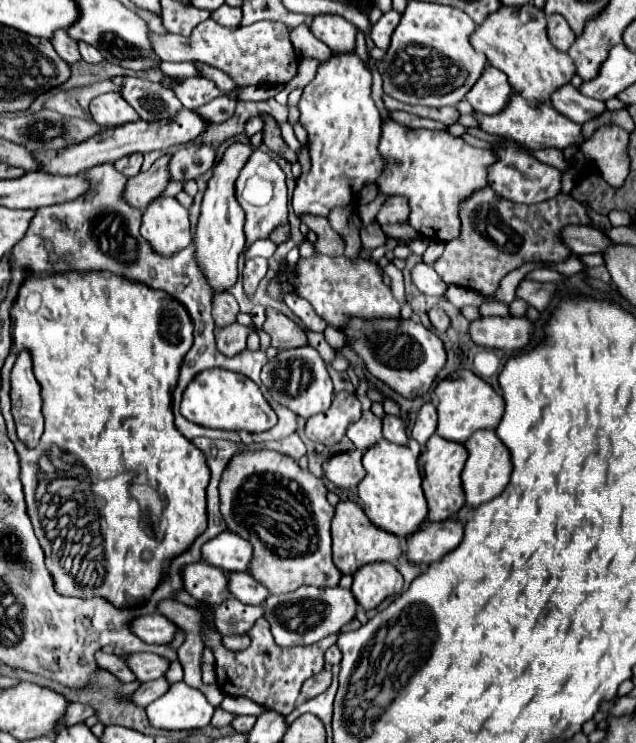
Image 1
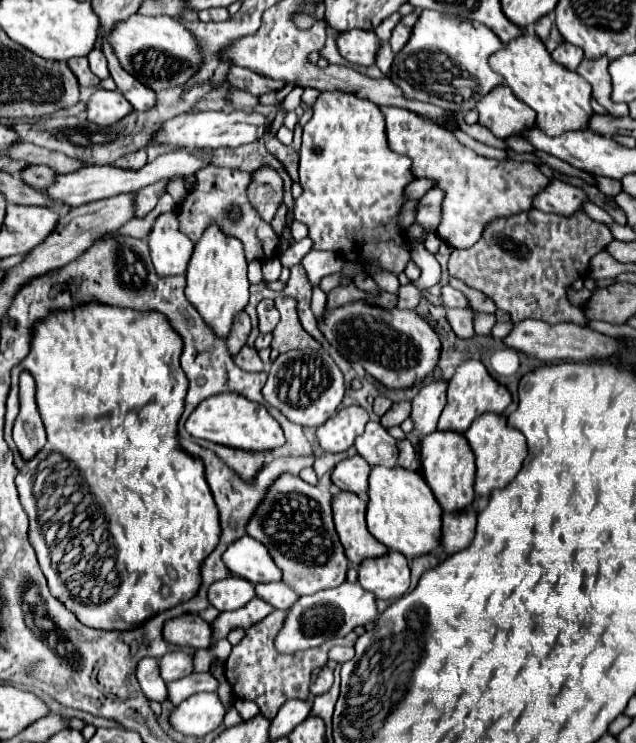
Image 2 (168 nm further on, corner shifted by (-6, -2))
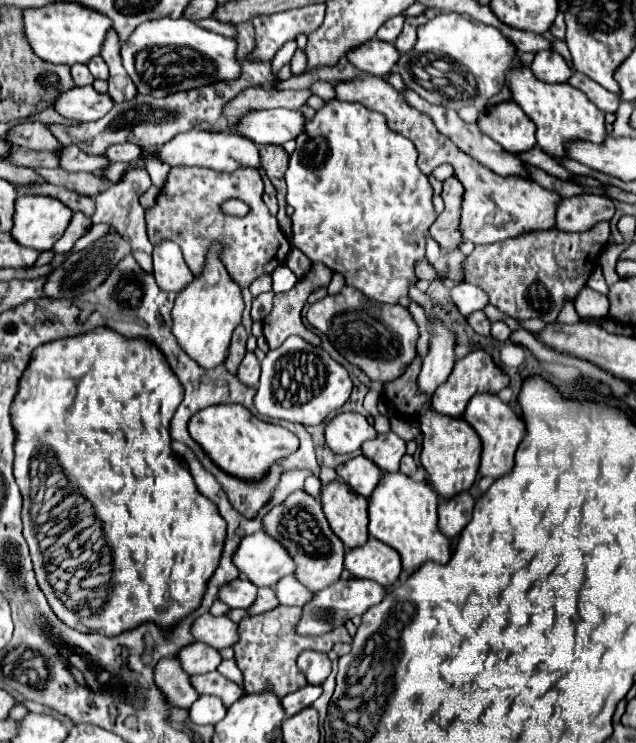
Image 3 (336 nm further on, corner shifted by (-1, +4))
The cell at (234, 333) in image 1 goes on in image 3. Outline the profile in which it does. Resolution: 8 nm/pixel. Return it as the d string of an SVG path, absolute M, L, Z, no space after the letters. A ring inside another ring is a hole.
M248 352L246 358L242 360L240 368L238 368L238 380L246 386L256 388L258 386L258 378L260 378L260 362L256 360L254 352Z

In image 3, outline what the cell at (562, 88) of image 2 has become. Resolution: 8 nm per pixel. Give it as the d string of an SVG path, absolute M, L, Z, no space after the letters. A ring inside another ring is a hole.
M516 66L510 72L510 92L512 92L512 100L536 124L538 146L548 156L556 160L568 158L566 144L572 140L588 140L596 144L602 144L606 140L604 112L598 112L598 108L590 100L586 100L582 92L570 88L570 84L540 84L540 80L534 80L530 68Z

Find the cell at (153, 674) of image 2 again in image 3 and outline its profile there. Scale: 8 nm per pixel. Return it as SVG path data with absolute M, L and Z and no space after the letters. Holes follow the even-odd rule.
M178 658L160 660L156 668L156 680L158 688L162 688L166 698L170 698L170 702L178 708L190 708L200 696L190 682L190 674L182 670Z

